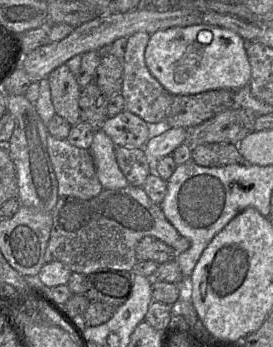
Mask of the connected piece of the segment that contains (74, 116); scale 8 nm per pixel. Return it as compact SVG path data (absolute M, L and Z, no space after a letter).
M66 64L54 69L47 77L51 89L51 99L57 115L63 117L71 126L79 123L79 97L82 88L75 75Z

